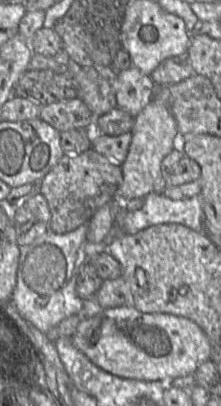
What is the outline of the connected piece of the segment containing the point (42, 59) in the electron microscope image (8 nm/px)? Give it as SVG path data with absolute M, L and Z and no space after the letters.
M33 54L29 63L32 70L53 70L57 73L70 73L77 84L77 98L82 100L95 118L117 107L117 72L110 66L81 67L69 58L67 66L56 63L52 57Z

